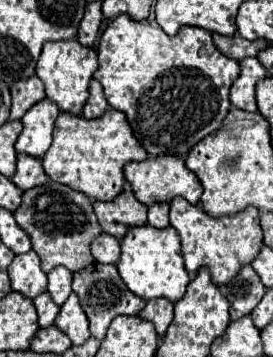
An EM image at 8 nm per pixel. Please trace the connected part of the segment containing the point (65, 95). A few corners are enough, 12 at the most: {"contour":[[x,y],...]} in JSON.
{"contour":[[78,39],[46,41],[36,65],[48,99],[78,115],[98,67]]}

